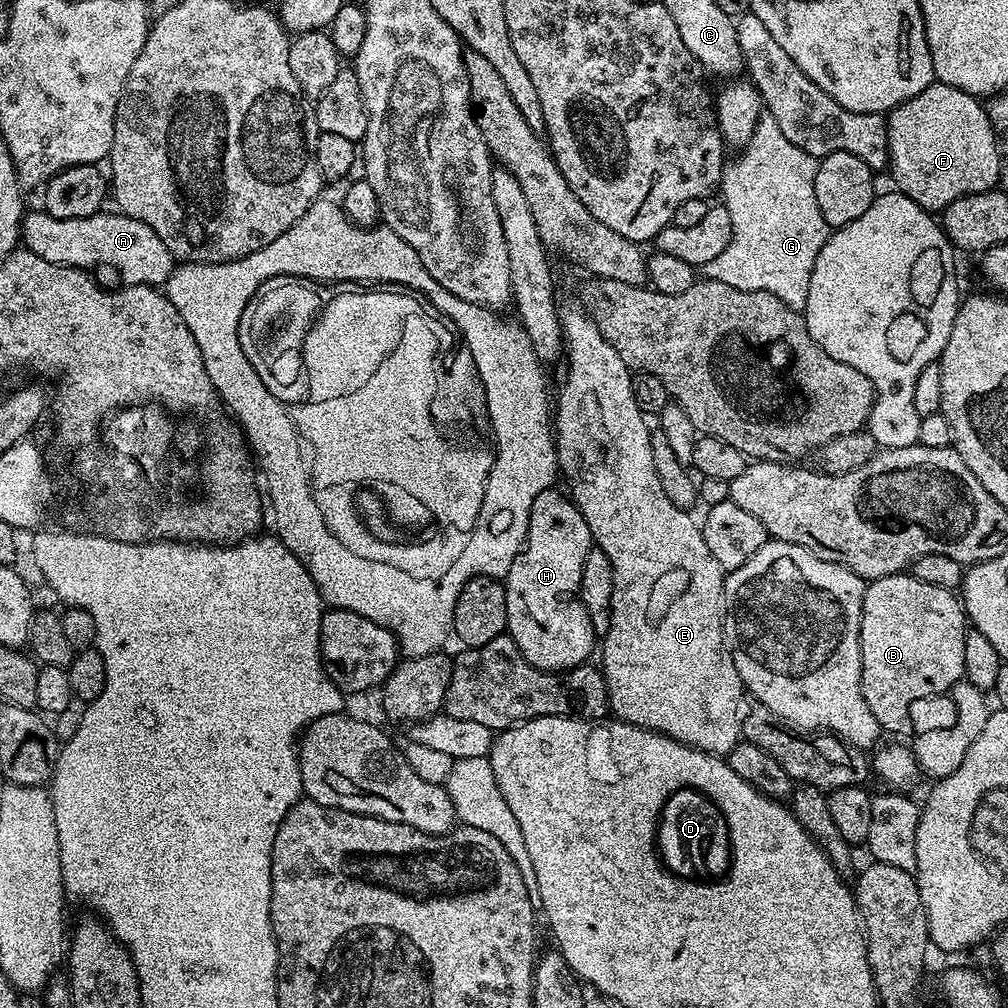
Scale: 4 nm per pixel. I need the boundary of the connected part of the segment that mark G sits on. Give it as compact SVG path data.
M766 110L761 111L754 126L752 136L743 145L740 157L725 167L718 185L722 207L730 214L732 241L714 258L702 266L703 279L726 282L738 290L769 292L774 298L782 298L786 306L795 312L803 313L806 294L810 290L810 274L818 258L818 250L828 241L830 229L822 210L818 210L818 198L814 198L814 178L816 177L817 157L806 154L782 134L778 122Z

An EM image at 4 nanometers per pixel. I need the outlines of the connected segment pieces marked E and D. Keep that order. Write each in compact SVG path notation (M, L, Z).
M583 310L577 312L565 311L562 316L562 327L564 329L564 343L566 345L566 360L568 356L568 373L564 376L564 381L560 384L560 393L555 393L554 396L554 439L556 441L556 463L559 471L568 479L567 491L570 493L570 499L575 504L577 510L582 514L582 518L586 522L586 526L590 530L595 547L600 548L606 554L606 558L610 558L610 566L614 570L614 594L612 595L612 613L610 614L610 630L602 638L602 648L604 644L604 664L602 663L602 671L604 674L604 681L608 687L608 706L611 715L617 720L625 720L627 724L633 724L636 728L648 728L651 732L661 732L662 735L670 737L671 740L682 742L691 748L697 748L703 752L711 752L713 756L721 758L727 757L728 751L736 744L739 744L742 739L742 722L744 721L744 714L746 711L746 689L742 678L738 674L738 670L734 666L734 658L732 657L729 645L726 643L726 629L722 623L722 601L724 598L724 581L726 579L726 572L720 568L718 562L715 560L714 555L710 554L707 549L706 542L703 541L703 534L701 532L701 525L694 522L688 517L689 513L685 509L674 506L674 502L670 502L670 498L666 498L666 490L662 490L662 482L658 482L658 474L654 470L654 454L652 453L652 432L648 424L644 421L645 413L640 407L640 403L634 398L634 390L632 389L633 373L626 366L626 362L622 362L622 358L618 358L618 350L614 350L614 346L610 346L610 342L606 342L606 338L598 330L598 326L594 321L589 318L588 313Z
M677 787L668 796L660 812L660 822L656 826L656 847L660 853L660 862L673 876L682 876L689 880L703 881L705 878L723 878L732 867L732 843L728 837L728 823L720 812L720 807L697 788Z

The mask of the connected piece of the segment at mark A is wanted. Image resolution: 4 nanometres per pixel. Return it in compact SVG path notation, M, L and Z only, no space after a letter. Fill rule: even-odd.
M43 210L29 211L22 221L22 244L27 251L38 254L38 258L46 258L51 264L65 264L71 268L92 270L95 264L109 264L118 275L121 276L125 285L150 284L160 286L168 279L174 267L174 257L171 250L138 218L130 218L119 211L101 210L86 218L54 218L50 213Z

